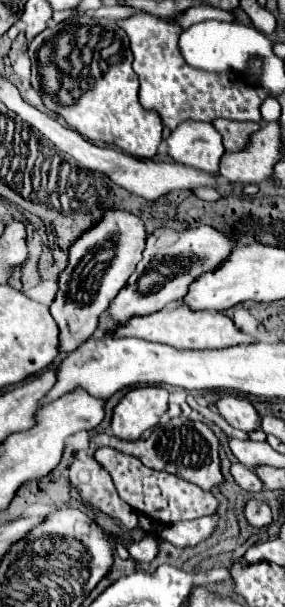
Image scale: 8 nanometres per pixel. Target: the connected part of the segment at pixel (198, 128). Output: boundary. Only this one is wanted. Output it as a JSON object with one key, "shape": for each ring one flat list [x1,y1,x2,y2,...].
{"shape":[[184,121,168,137,168,155,182,165,216,173,224,153,222,137,210,123]]}

